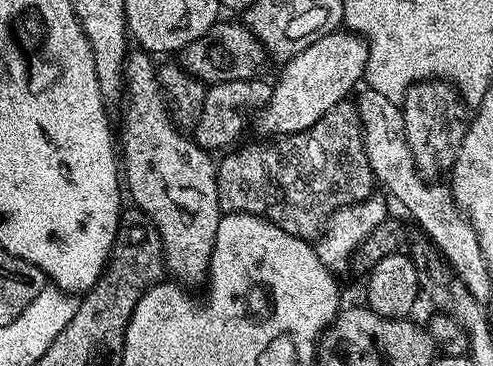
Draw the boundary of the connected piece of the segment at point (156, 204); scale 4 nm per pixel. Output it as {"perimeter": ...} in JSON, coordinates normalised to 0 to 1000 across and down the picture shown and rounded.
{"perimeter":[[[268,142],[262,145],[252,178],[260,270],[252,279],[252,325],[245,328],[243,344],[239,333],[239,410],[247,423],[247,486],[256,500],[258,538],[262,530],[276,549],[270,552],[274,571],[296,579],[320,623],[333,669],[333,724],[339,746],[375,784],[412,784],[422,768],[422,735],[430,719],[442,612],[450,593],[438,500],[440,445],[424,413],[412,410],[349,325],[341,284],[333,273],[333,254],[325,249],[318,172],[306,167],[314,169],[298,145]]]}

